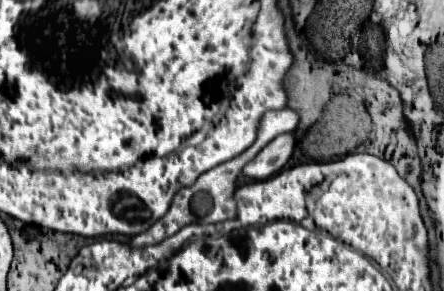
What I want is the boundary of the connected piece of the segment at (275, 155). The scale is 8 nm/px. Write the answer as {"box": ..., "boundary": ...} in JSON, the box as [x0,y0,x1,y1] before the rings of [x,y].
{"box":[243,134,295,180],"boundary":[[[281,134],[275,140],[271,140],[245,168],[243,174],[255,180],[265,180],[279,172],[287,160],[291,158],[295,148],[295,134]]]}

